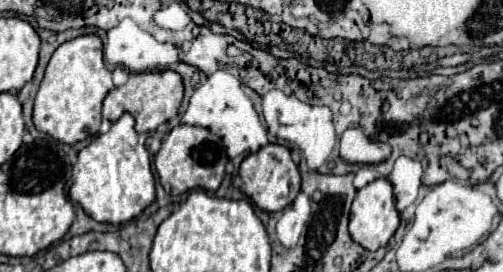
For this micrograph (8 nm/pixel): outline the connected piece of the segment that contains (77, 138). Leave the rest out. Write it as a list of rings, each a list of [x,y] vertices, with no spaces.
[[[95,34],[79,36],[61,44],[45,70],[45,78],[39,86],[33,122],[39,132],[53,136],[63,144],[77,144],[97,134],[101,124],[101,102],[107,92],[113,90],[111,72],[103,64],[103,46],[101,38]]]

